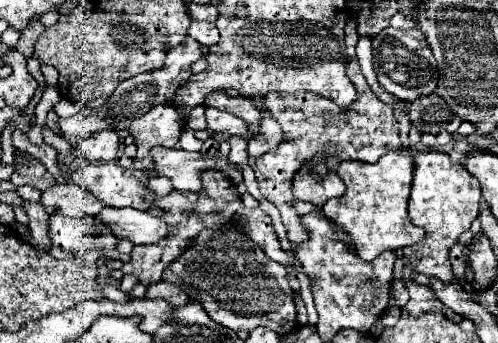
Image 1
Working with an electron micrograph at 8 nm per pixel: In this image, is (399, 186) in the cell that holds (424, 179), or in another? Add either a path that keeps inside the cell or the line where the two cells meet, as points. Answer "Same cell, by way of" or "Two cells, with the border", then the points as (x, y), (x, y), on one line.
Two cells, with the border (425, 236), (425, 231), (422, 231), (421, 227), (415, 226), (409, 220), (408, 215), (408, 201), (415, 167), (415, 159), (412, 153)

